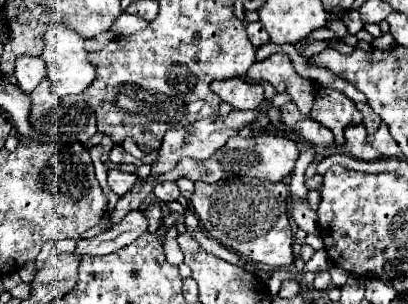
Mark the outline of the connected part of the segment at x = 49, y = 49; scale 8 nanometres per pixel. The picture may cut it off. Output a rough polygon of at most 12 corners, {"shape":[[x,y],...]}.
{"shape":[[64,24],[44,34],[52,94],[82,94],[94,80],[84,38]]}

